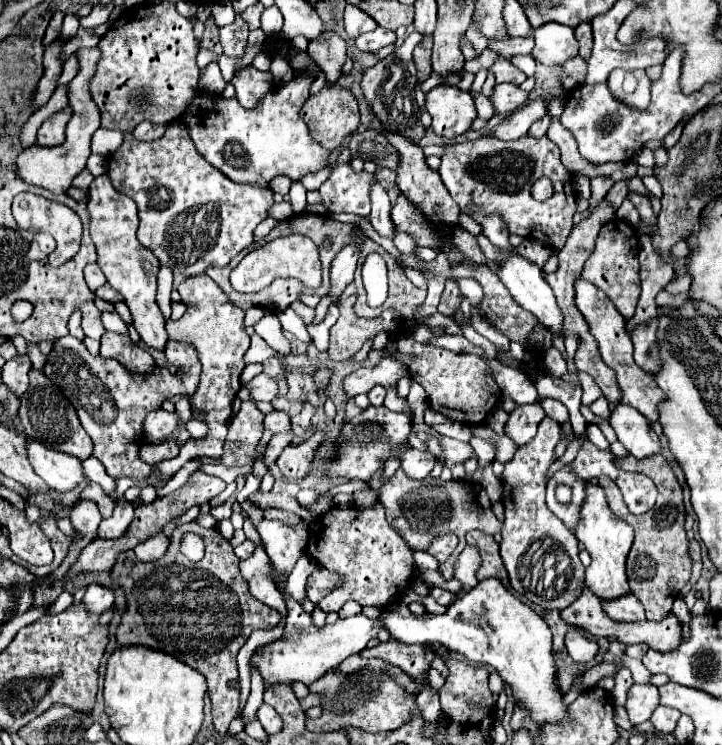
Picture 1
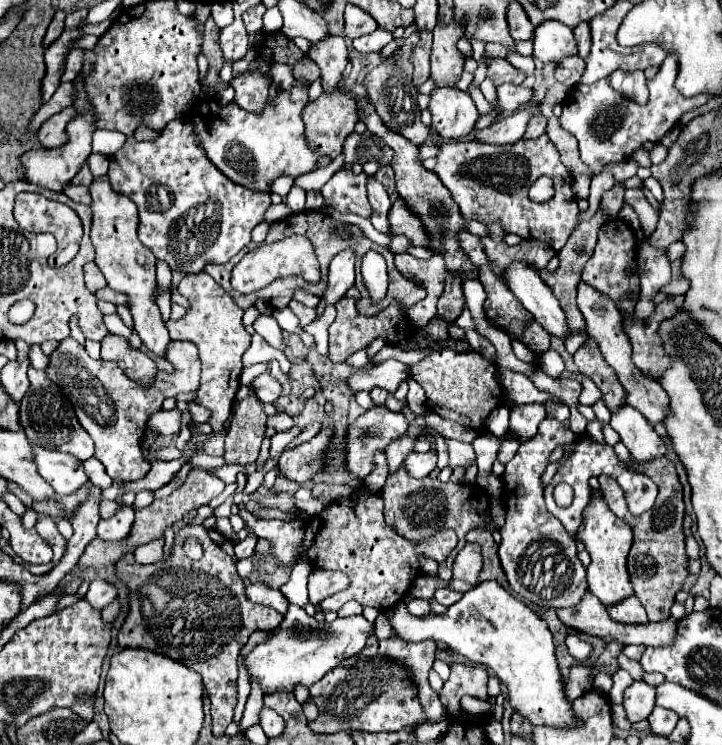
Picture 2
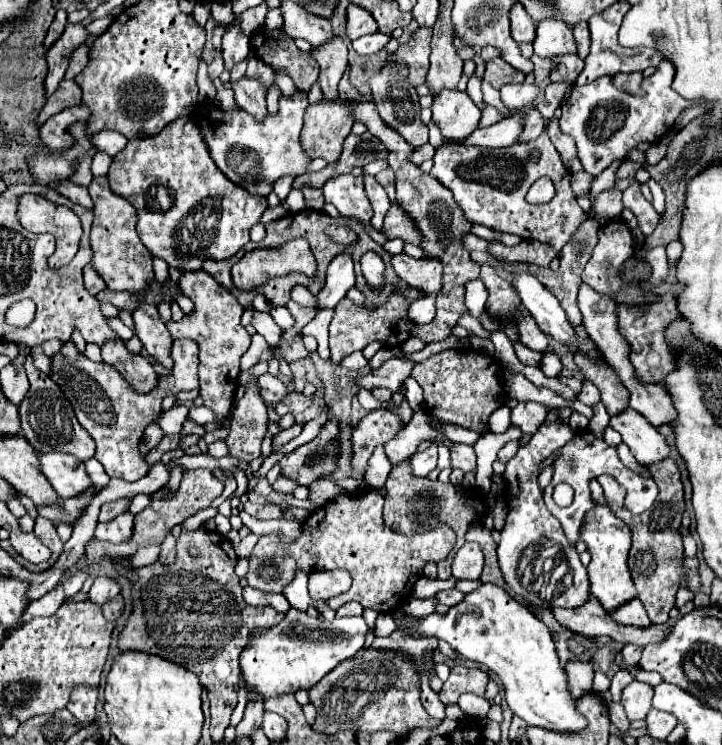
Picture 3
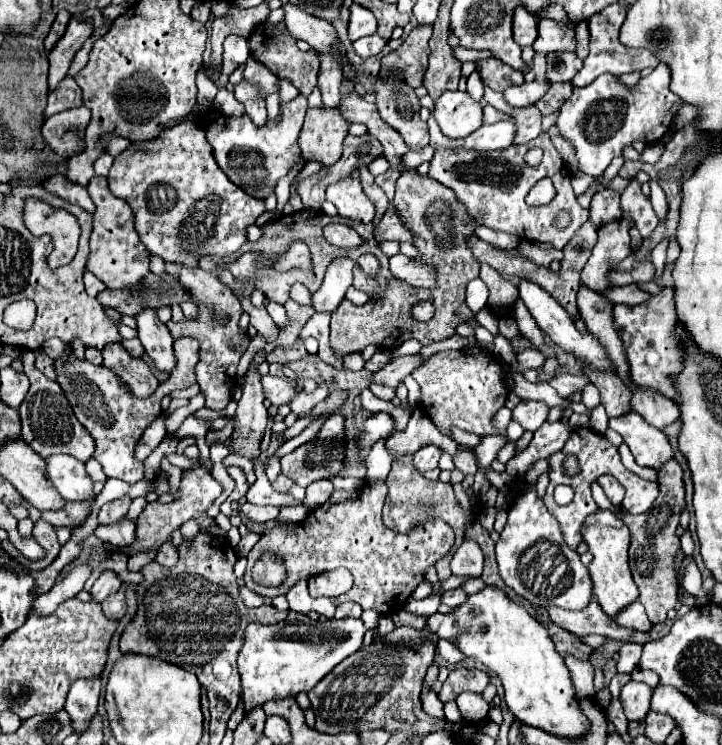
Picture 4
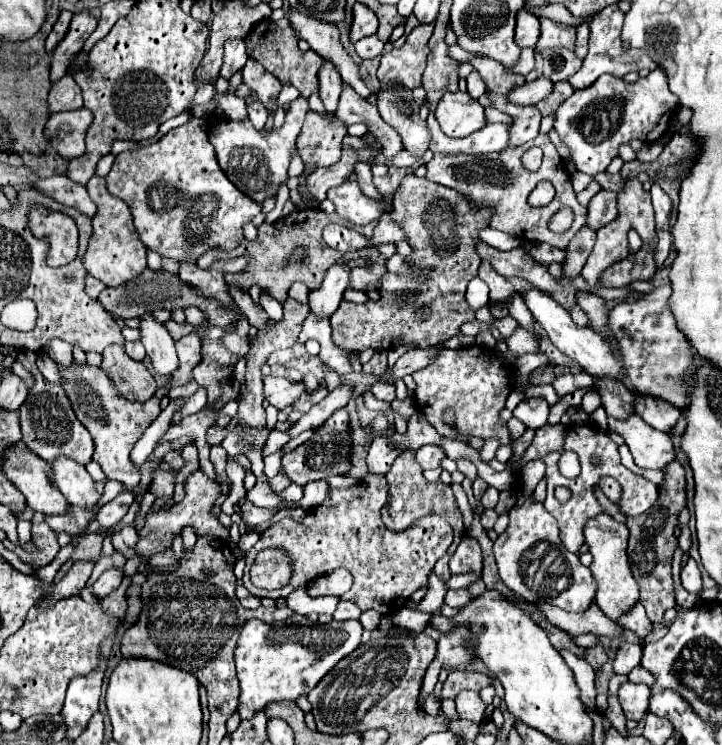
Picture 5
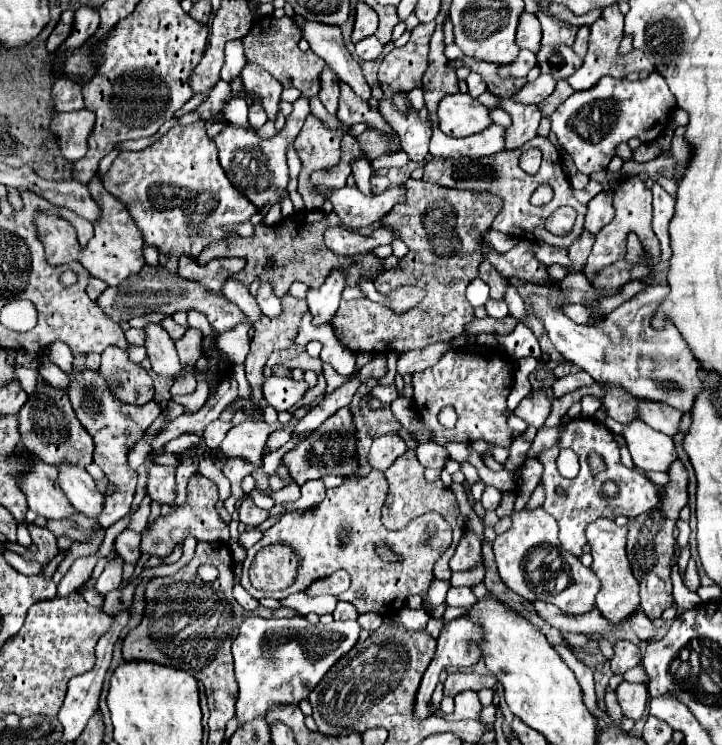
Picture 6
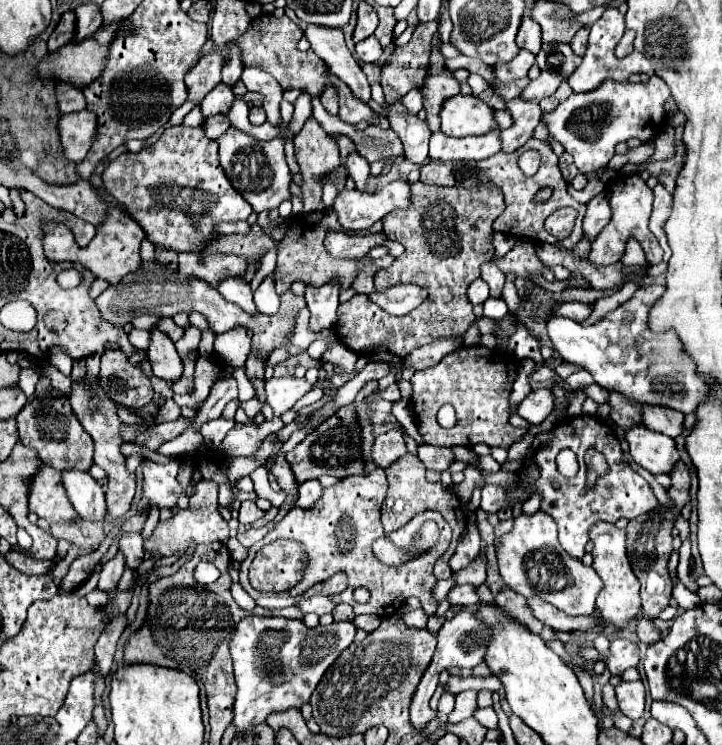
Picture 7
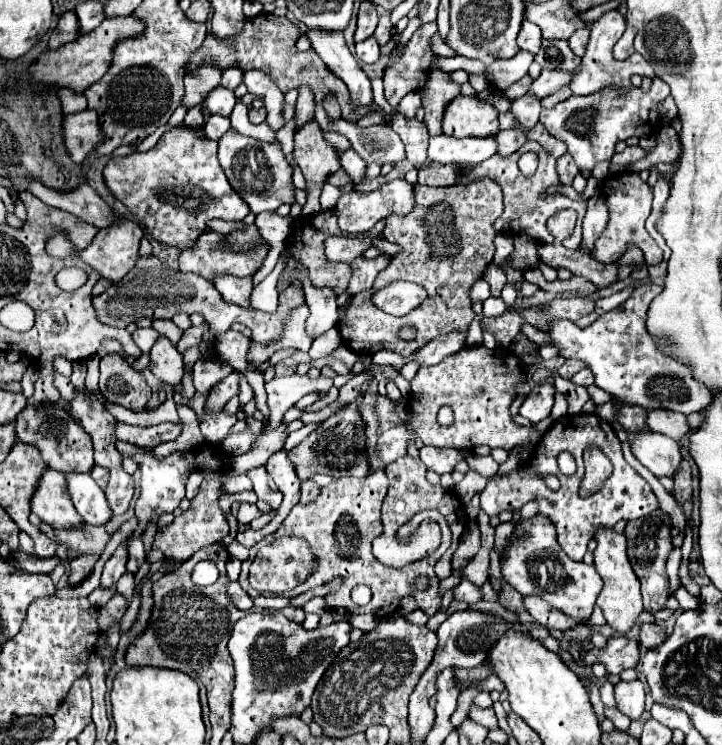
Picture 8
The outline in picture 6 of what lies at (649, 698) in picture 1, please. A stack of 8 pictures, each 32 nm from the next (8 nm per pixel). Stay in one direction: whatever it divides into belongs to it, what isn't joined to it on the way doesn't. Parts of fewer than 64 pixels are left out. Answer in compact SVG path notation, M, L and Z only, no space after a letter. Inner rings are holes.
M622 682L616 690L616 696L618 696L618 702L620 702L626 718L632 718L632 720L642 718L642 714L646 710L646 702L648 702L648 686L646 684Z

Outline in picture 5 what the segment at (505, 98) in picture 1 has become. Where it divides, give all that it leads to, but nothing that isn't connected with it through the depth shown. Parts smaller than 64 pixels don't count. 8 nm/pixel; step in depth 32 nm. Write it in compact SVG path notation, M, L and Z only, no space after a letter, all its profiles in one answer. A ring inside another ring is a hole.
M538 78L534 82L526 82L522 86L516 86L506 94L506 98L516 106L530 106L538 104L542 98L546 98L552 92L552 82L548 78Z

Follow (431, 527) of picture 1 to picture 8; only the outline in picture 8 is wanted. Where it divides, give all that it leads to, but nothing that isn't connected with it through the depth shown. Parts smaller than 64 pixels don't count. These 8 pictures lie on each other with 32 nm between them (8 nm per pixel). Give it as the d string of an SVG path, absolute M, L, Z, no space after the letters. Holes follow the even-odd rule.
M402 456L398 458L396 462L388 464L386 466L386 476L390 480L390 488L388 488L388 494L384 498L384 504L382 504L382 524L384 524L384 532L392 534L396 532L402 524L406 524L416 512L422 512L426 508L436 508L442 512L442 516L448 520L450 529L452 532L452 543L443 556L439 559L435 565L435 573L438 578L448 578L452 574L452 557L458 548L458 544L462 538L462 532L464 532L464 526L466 526L466 512L462 508L462 502L458 500L458 496L452 492L442 488L440 484L430 484L426 480L426 466L422 466L422 462L418 458L412 458L412 456Z

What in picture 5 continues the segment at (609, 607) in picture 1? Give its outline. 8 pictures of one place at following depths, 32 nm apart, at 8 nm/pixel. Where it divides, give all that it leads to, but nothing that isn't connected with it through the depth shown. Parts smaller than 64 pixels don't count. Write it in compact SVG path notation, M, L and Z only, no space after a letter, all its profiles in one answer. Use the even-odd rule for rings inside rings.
M638 602L638 604L634 604L634 608L630 608L626 614L622 614L622 618L618 618L618 624L622 626L622 628L628 628L628 630L632 630L634 634L638 634L638 636L648 636L652 630L654 630L654 626L652 626L652 622L648 620L648 616L646 616L646 612L644 612L644 606Z

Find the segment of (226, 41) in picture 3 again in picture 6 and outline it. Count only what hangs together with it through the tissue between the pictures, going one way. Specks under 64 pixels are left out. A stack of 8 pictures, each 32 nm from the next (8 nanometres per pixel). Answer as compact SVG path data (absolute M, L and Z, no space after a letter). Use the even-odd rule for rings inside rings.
M230 40L226 42L226 60L222 66L222 80L230 82L232 78L236 78L240 74L240 70L246 66L246 56L242 50L242 40Z

